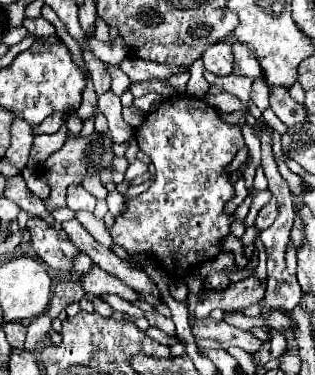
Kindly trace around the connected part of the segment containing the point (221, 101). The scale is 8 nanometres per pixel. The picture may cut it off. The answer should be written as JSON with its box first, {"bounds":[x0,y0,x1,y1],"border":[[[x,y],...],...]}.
{"bounds":[202,92,244,114],"border":[[[220,92],[216,96],[214,94],[206,94],[202,100],[206,104],[210,104],[212,108],[216,108],[218,112],[222,112],[222,114],[230,114],[230,112],[236,112],[236,110],[244,110],[244,104],[236,96],[228,94],[228,92]]]}

